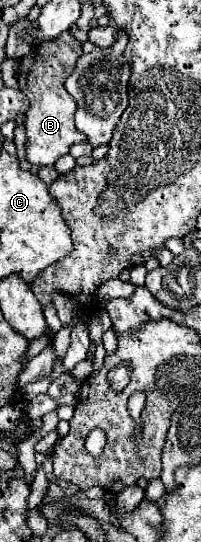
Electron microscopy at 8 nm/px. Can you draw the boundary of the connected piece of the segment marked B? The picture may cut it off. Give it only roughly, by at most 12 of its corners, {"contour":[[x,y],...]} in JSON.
{"contour":[[69,32],[19,62],[31,104],[25,154],[53,166],[87,140],[63,88],[81,56]]}

